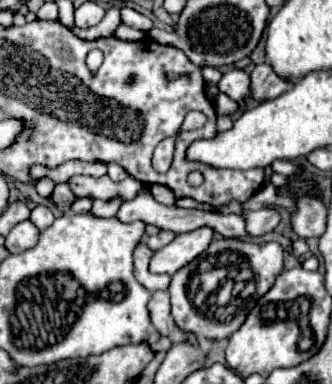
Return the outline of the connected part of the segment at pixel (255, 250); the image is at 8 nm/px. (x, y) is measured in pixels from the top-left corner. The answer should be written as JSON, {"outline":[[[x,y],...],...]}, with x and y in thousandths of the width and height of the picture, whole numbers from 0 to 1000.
{"outline":[[[669,620],[669,625],[645,625],[620,651],[620,661],[633,667],[669,661],[669,656],[711,656],[747,677],[753,703],[765,708],[759,729],[771,745],[771,760],[759,776],[783,776],[819,745],[819,729],[831,729],[831,719],[855,703],[849,693],[855,651],[831,630],[765,635],[765,630],[711,625],[711,620]]]}

